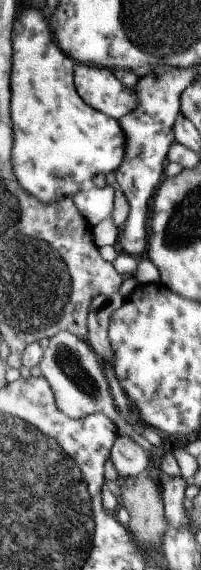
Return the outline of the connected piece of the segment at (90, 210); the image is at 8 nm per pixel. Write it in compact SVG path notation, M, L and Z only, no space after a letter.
M117 183L104 188L96 188L92 185L85 187L72 200L79 208L80 213L91 222L92 226L102 224L106 218L110 218L115 208L115 193L118 189Z

